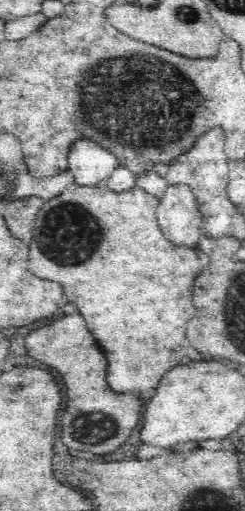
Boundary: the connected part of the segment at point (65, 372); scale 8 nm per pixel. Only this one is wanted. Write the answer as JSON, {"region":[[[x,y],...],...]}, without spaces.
{"region":[[[80,313],[60,317],[53,324],[32,330],[26,339],[28,354],[60,372],[66,384],[66,411],[62,417],[62,441],[70,449],[96,455],[116,451],[142,417],[142,401],[130,393],[114,393],[108,387],[108,361],[86,327]]]}

